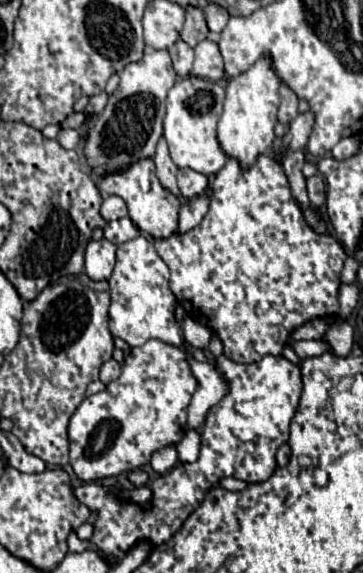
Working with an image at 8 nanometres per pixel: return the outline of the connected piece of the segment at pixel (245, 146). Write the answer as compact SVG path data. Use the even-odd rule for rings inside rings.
M262 56L254 66L250 66L246 72L230 78L226 86L226 102L224 112L218 122L218 140L222 144L222 150L240 160L242 166L254 164L258 154L264 154L270 150L274 142L274 124L276 124L276 112L280 104L280 78L272 70L270 56Z

